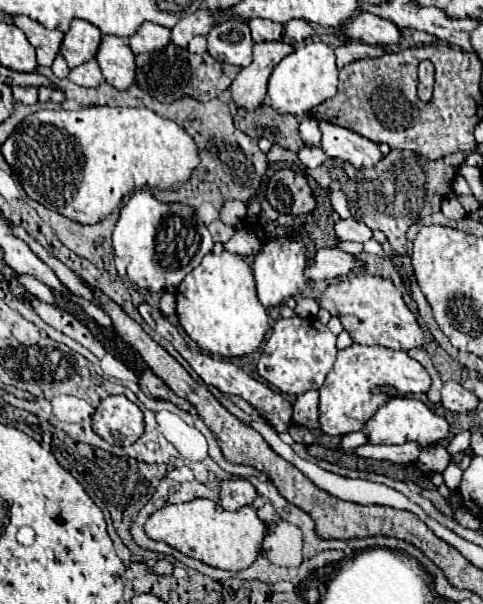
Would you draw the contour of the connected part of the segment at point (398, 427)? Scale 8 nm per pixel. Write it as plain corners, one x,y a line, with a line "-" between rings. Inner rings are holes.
392,398
388,404
384,404
372,420
368,420
368,426
364,426
362,430
368,438
370,438
370,444
406,444
406,442
418,442
422,446
430,446
430,444
436,444
440,440
444,440
450,432
450,424
446,422
446,418
434,414
422,400
416,400
416,398

